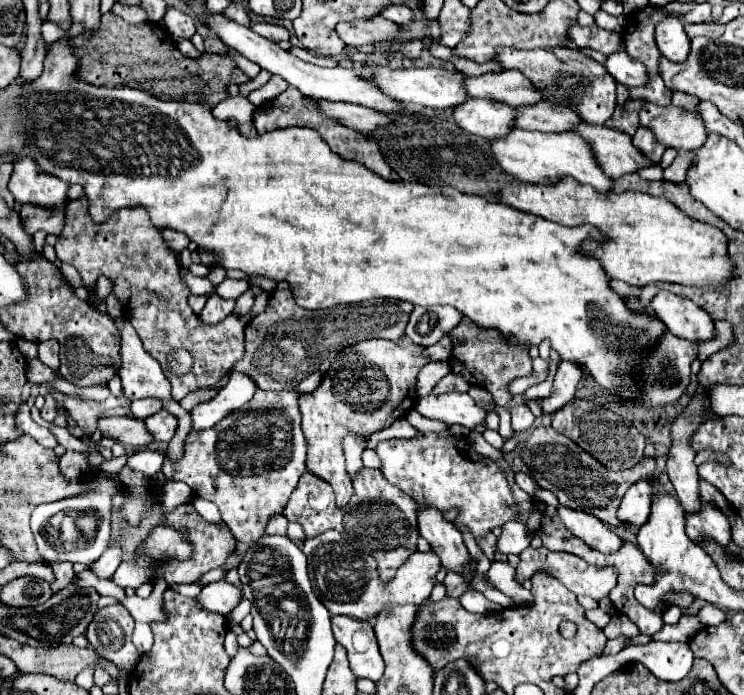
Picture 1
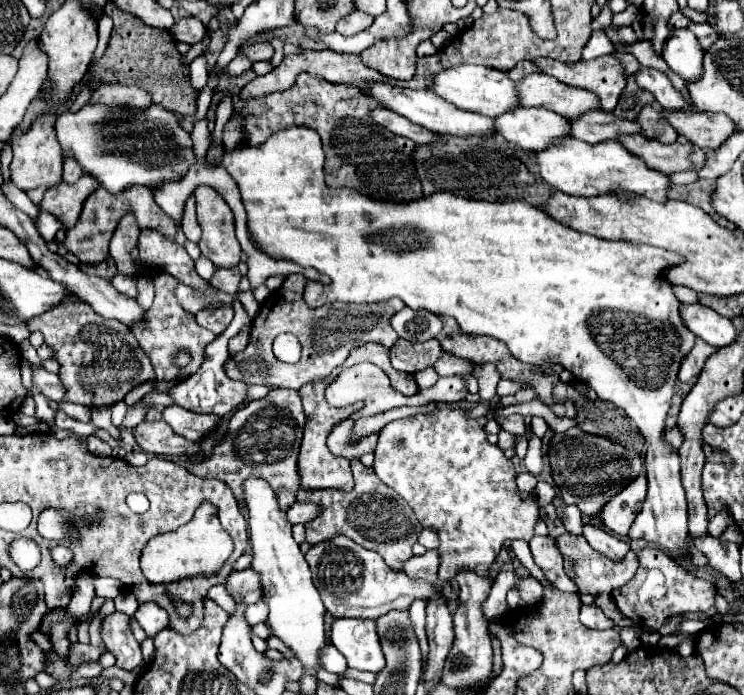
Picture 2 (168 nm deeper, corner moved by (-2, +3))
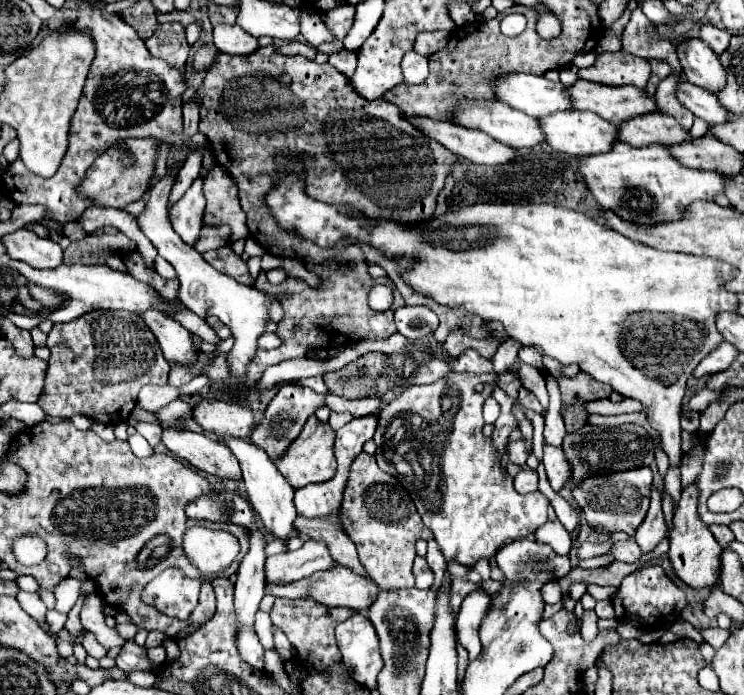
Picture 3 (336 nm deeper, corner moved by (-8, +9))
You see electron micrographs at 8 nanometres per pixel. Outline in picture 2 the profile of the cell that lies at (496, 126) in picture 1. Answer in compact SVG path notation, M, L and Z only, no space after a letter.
M519 106L517 110L495 118L495 134L523 150L535 152L547 148L553 138L569 136L569 122L567 118L543 108Z

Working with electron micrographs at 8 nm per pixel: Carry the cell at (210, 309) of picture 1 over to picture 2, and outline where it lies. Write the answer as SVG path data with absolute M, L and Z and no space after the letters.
M219 306L217 310L199 310L195 314L195 318L203 328L207 328L215 334L223 334L225 328L229 326L231 318L233 318L233 308L231 306Z

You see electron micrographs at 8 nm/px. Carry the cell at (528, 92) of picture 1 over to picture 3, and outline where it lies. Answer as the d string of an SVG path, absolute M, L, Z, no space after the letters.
M577 80L569 88L569 96L573 98L577 110L591 110L615 126L635 116L659 112L655 98L645 96L645 92L635 86L613 88L597 82Z

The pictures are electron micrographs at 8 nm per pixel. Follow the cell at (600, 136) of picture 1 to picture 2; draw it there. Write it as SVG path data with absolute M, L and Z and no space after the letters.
M627 134L619 138L631 154L637 154L647 166L653 166L657 172L677 172L677 170L697 170L705 162L705 152L693 144L661 144L659 140L645 138L641 134Z

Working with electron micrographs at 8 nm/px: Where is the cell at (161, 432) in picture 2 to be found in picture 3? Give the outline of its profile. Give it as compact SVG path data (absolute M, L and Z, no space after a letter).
M163 430L163 444L169 452L207 474L225 480L241 480L239 462L223 442L211 442L195 432Z

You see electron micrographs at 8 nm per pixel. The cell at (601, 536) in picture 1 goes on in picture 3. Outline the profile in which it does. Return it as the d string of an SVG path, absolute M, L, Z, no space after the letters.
M629 538L625 542L617 542L613 548L611 548L615 560L621 560L621 562L627 562L627 564L633 564L633 562L639 562L641 556L643 556L643 550L635 544L635 538Z

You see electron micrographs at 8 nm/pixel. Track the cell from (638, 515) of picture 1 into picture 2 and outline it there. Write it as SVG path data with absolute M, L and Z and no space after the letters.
M641 472L629 486L625 486L623 492L619 492L603 510L601 510L601 520L603 524L617 536L627 536L631 524L635 522L637 514L641 512L641 506L645 502L645 486L647 478Z

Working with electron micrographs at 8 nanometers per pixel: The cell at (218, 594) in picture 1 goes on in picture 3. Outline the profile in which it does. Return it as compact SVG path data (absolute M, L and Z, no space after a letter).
M307 540L297 552L269 556L265 562L265 580L275 584L291 584L333 566L335 560L331 558L327 544L321 540Z

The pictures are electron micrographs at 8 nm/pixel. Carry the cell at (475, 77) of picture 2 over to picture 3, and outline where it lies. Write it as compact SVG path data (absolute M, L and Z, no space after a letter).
M509 74L495 82L497 100L529 114L529 116L549 116L549 112L573 110L571 96L565 84L551 82L543 76L533 74Z

